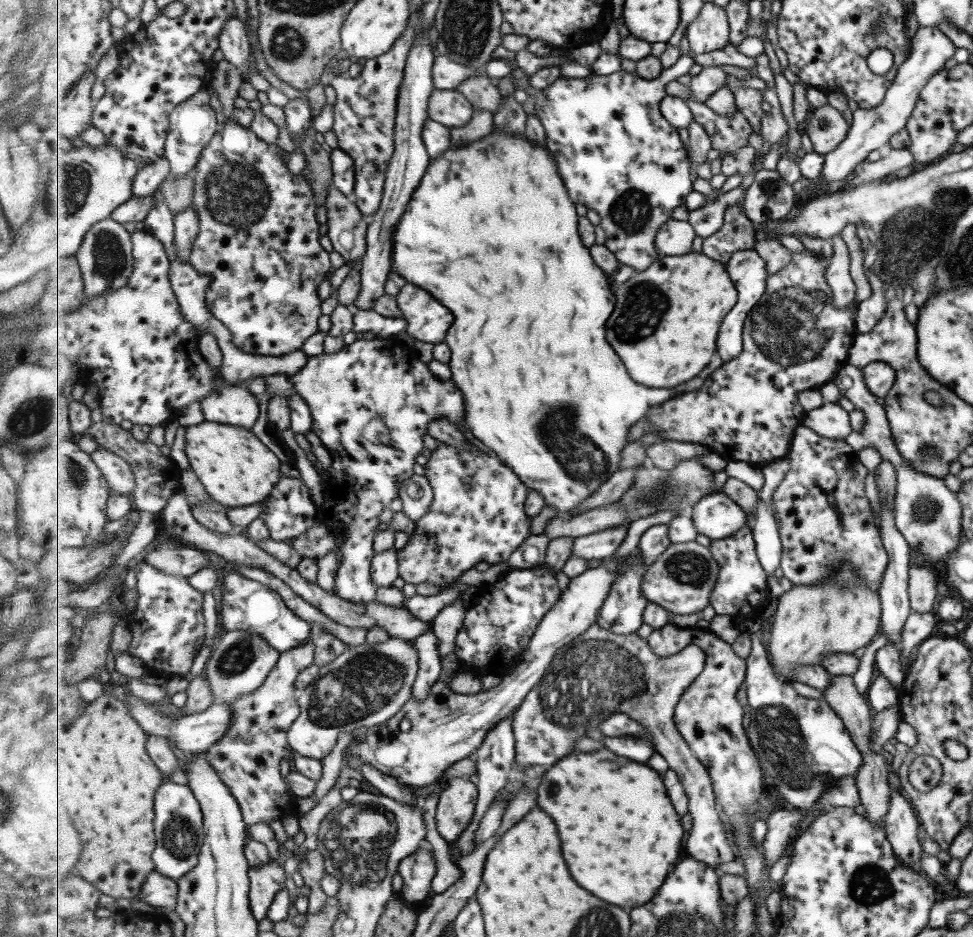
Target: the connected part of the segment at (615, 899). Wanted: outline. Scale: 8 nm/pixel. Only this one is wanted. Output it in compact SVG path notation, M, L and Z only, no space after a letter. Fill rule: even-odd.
M606 747L599 749L599 752L571 754L571 756L563 758L561 762L557 762L553 768L548 767L545 776L541 779L541 786L538 786L538 796L539 806L543 806L543 810L547 810L547 814L551 814L555 818L555 822L559 822L559 834L563 834L563 854L567 858L567 864L571 866L571 874L575 874L575 878L579 878L579 884L585 890L591 890L591 894L595 894L597 898L603 898L603 900L607 900L611 904L617 904L617 906L641 906L641 904L647 904L649 900L653 900L655 894L659 892L659 888L663 886L663 882L667 880L669 872L675 868L677 860L681 858L681 852L685 852L683 850L685 830L683 830L683 824L681 824L681 816L677 814L673 802L667 796L667 788L663 784L661 773L649 768L647 763L639 764L639 762L629 760L625 756L613 754Z

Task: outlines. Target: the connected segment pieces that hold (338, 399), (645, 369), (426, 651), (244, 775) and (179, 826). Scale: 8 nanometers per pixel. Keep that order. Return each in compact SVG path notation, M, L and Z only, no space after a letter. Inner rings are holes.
M375 337L372 340L364 340L357 339L353 343L345 345L341 350L336 351L335 354L327 354L325 352L320 355L311 357L309 362L306 364L306 367L291 376L291 380L293 381L295 391L302 396L303 399L306 400L307 405L311 408L312 416L314 419L313 432L319 436L321 442L325 444L325 446L331 451L331 455L334 458L333 465L329 469L329 477L326 482L325 496L324 502L321 505L315 504L313 498L310 497L307 487L304 486L302 481L296 478L283 476L283 480L279 481L279 484L275 486L274 492L270 494L271 498L268 498L264 503L264 511L261 514L261 518L265 520L267 523L267 528L270 530L271 539L275 541L283 541L295 539L299 536L303 536L303 534L307 533L313 525L321 525L326 524L327 526L333 527L335 532L344 532L346 533L346 540L340 546L340 550L342 551L343 559L340 561L340 567L338 570L338 578L336 582L336 594L345 600L354 602L354 603L368 603L373 601L379 601L386 605L391 605L394 607L405 607L405 602L407 602L407 598L403 597L401 593L401 589L397 589L391 586L377 586L371 580L371 567L372 560L376 555L374 549L375 542L375 534L377 534L379 528L379 524L381 524L381 520L379 520L379 516L381 516L381 512L388 508L389 504L391 504L397 497L400 496L400 490L402 487L402 483L404 483L408 478L411 478L415 474L415 464L417 464L417 456L421 455L421 452L425 450L425 442L423 442L423 438L425 438L425 434L429 433L431 423L435 422L437 419L449 419L453 425L457 425L457 427L464 427L467 429L467 406L466 399L463 392L459 390L457 383L451 378L448 381L442 381L439 377L435 376L430 369L428 363L423 362L419 357L415 347L408 342L403 342L398 337L389 337L387 339L381 339L380 337ZM373 418L379 418L388 430L389 435L389 444L374 444L371 443L365 438L363 438L363 427L373 420Z
M687 253L681 256L665 256L647 272L635 274L617 290L619 306L611 314L611 326L607 326L607 338L619 350L631 378L645 387L673 388L697 377L709 366L717 352L717 336L723 318L738 304L739 291L724 263L703 254Z
M432 628L414 641L420 658L419 673L413 688L414 697L417 700L425 700L432 693L433 685L445 672L437 641L437 635Z
M311 640L307 641L305 645L282 653L278 664L271 671L265 685L255 690L254 693L243 696L231 704L234 717L232 718L230 729L219 742L214 744L213 748L205 753L208 761L218 771L223 782L226 782L227 786L230 786L231 792L235 795L235 798L238 798L248 826L259 824L259 822L269 824L271 820L275 819L283 822L284 818L296 813L295 808L297 808L299 797L291 792L290 787L283 780L281 760L283 758L293 759L296 756L288 738L290 728L302 713L302 707L299 706L298 701L300 690L295 688L295 680L297 680L297 676L305 668L309 668L311 664L314 664L315 649L316 644Z
M167 779L163 790L159 790L159 798L155 798L155 812L155 834L159 834L157 850L153 854L156 871L177 881L198 865L202 846L206 842L202 805L191 787Z

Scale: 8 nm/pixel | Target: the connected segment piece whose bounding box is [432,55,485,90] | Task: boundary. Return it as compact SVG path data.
M442 55L437 58L432 68L434 85L437 89L457 90L458 86L473 75L483 75L485 71L465 66L463 63L454 62L453 59Z

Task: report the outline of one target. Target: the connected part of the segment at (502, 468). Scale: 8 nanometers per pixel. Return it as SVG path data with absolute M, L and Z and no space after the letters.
M437 442L425 470L434 488L434 501L429 512L415 523L412 537L398 550L399 577L404 583L416 585L428 581L429 584L437 586L452 584L467 570L475 568L479 562L491 565L507 562L509 557L532 536L533 517L526 511L530 488L499 458L491 458L477 447L465 451L445 442Z

